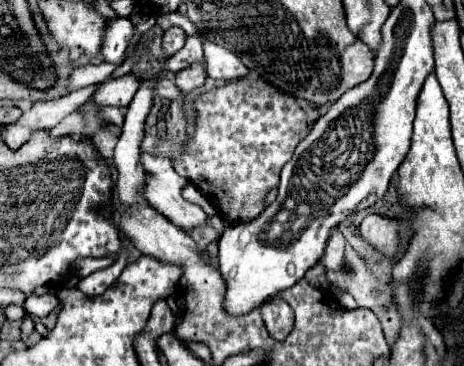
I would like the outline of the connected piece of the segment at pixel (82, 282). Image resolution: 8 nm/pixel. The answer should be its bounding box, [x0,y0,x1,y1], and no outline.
[77,255,127,297]

